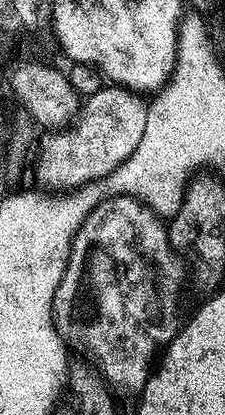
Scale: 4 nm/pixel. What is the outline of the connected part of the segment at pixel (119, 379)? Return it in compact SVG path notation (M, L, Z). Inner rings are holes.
M126 194L104 199L85 217L81 231L74 236L69 260L53 297L54 315L62 314L81 325L81 334L93 349L105 382L133 392L140 392L145 386L159 351L168 346L179 329L177 274L173 271L174 255L165 254L166 234L167 226L161 215L139 200Z

